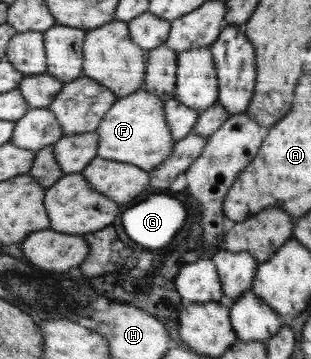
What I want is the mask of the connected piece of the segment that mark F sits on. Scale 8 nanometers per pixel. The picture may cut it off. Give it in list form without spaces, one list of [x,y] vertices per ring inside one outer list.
[[[144,89],[116,99],[95,130],[100,138],[98,156],[104,160],[134,164],[152,172],[154,167],[168,159],[168,155],[172,155],[172,147],[175,146],[171,126],[166,122],[163,109],[164,102],[154,96],[153,92],[146,92]]]

